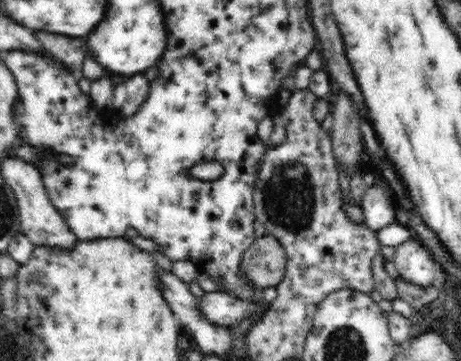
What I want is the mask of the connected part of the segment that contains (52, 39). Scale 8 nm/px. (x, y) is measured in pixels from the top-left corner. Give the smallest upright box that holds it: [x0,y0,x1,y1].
[34,32,87,76]

